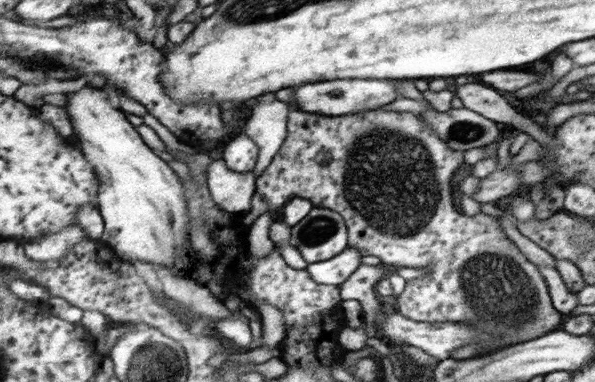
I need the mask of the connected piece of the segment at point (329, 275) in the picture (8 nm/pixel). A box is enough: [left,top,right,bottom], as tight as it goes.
[308,247,361,286]

